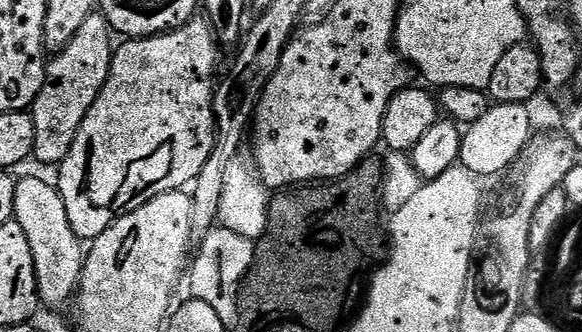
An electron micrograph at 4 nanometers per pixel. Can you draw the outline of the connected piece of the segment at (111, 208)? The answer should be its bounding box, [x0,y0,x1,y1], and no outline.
[56,19,220,243]

